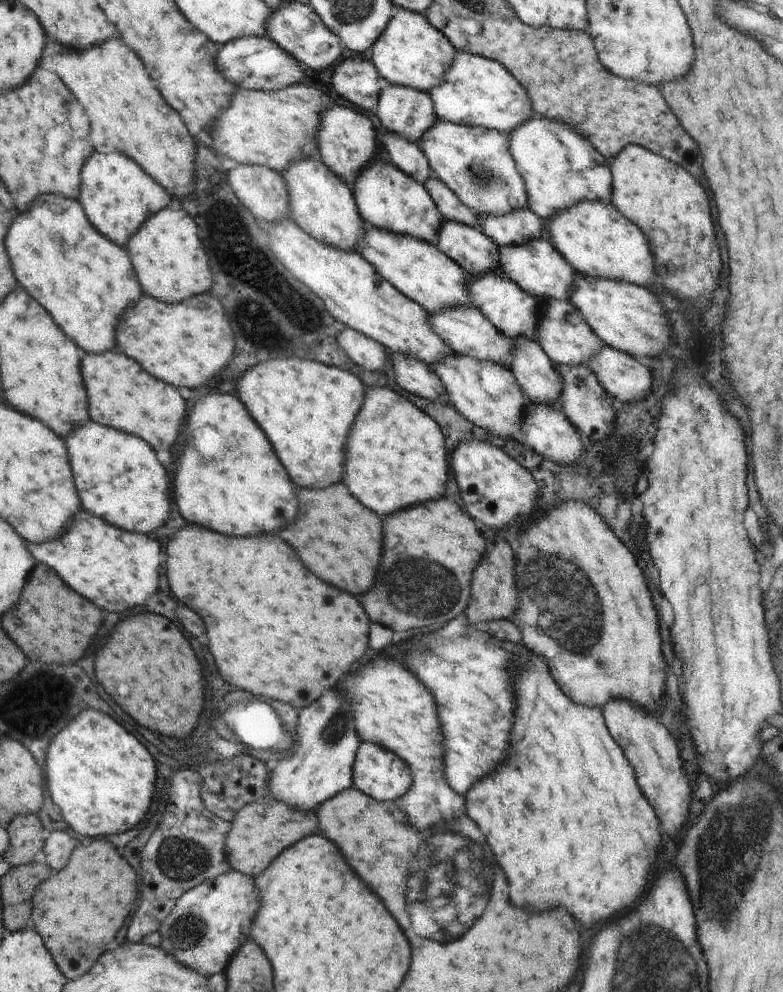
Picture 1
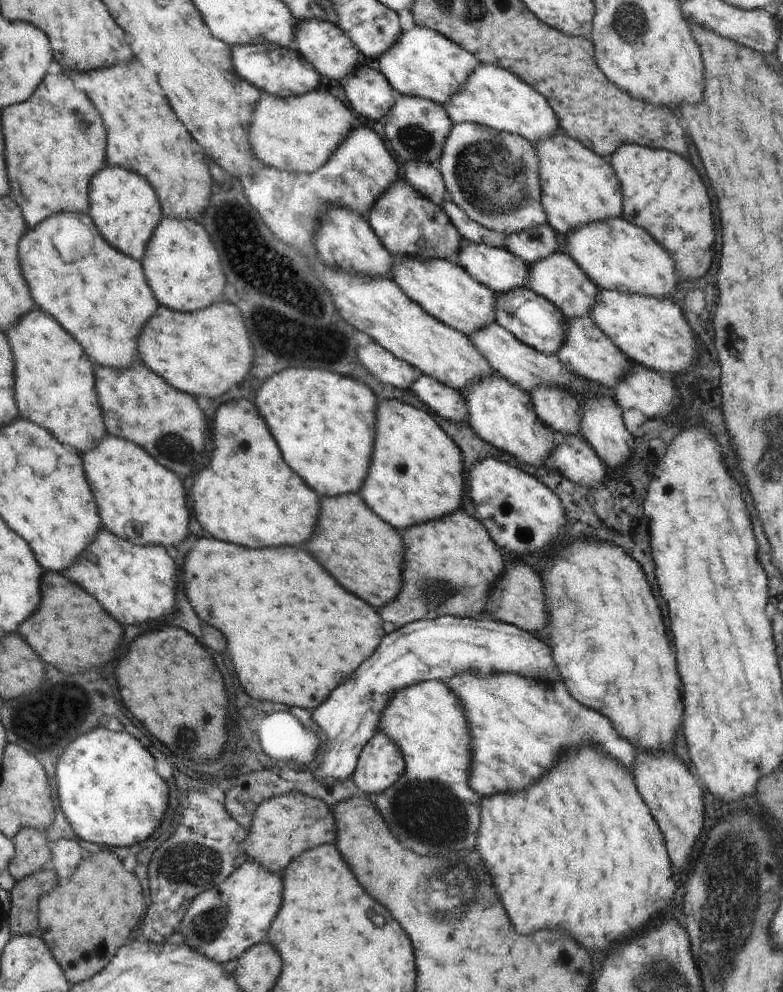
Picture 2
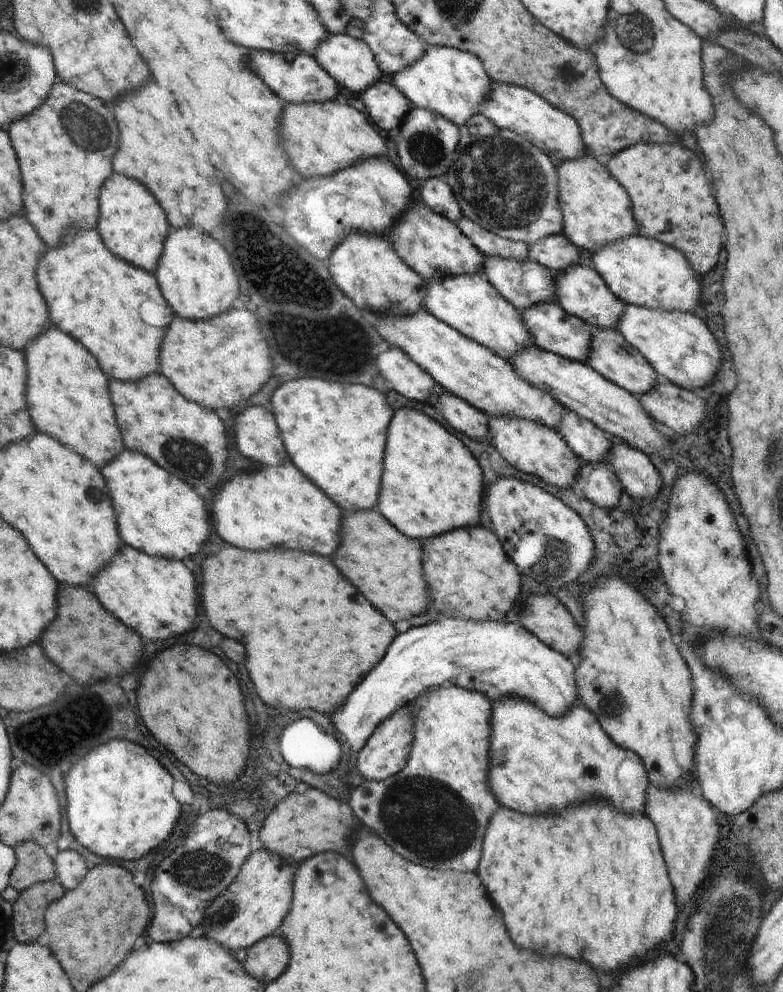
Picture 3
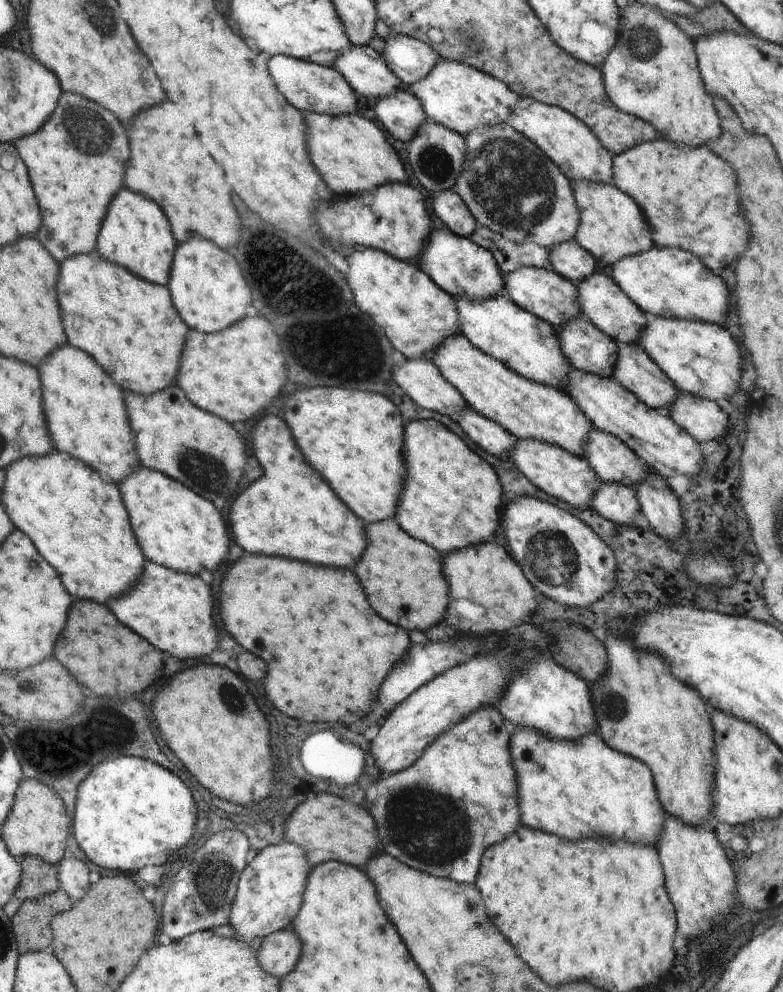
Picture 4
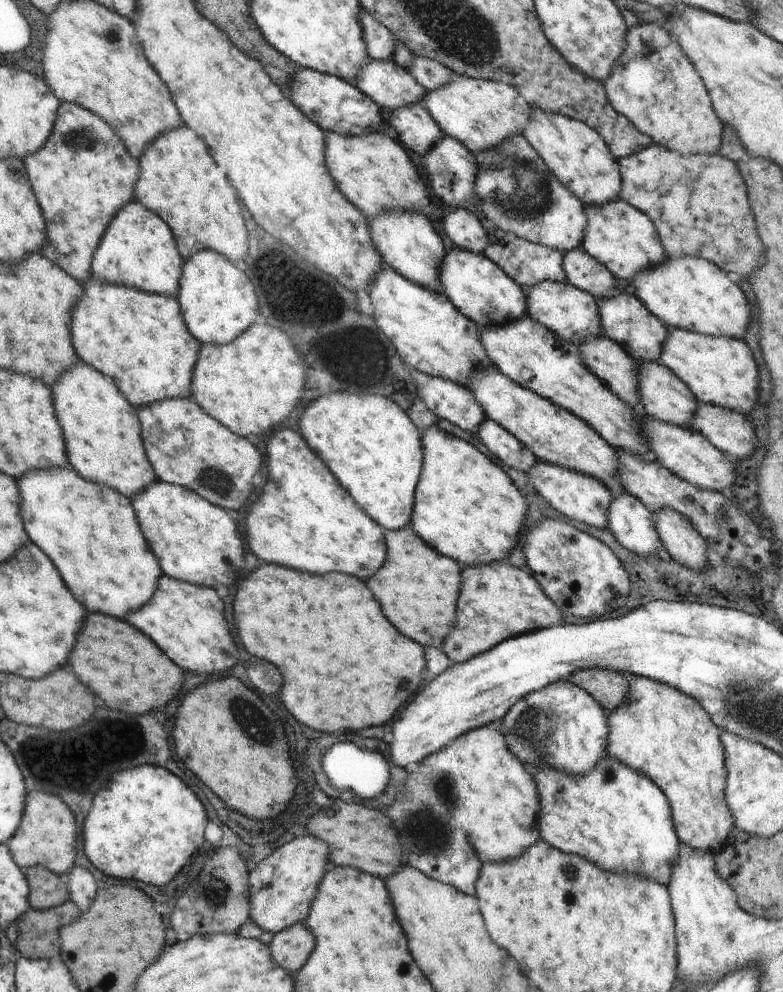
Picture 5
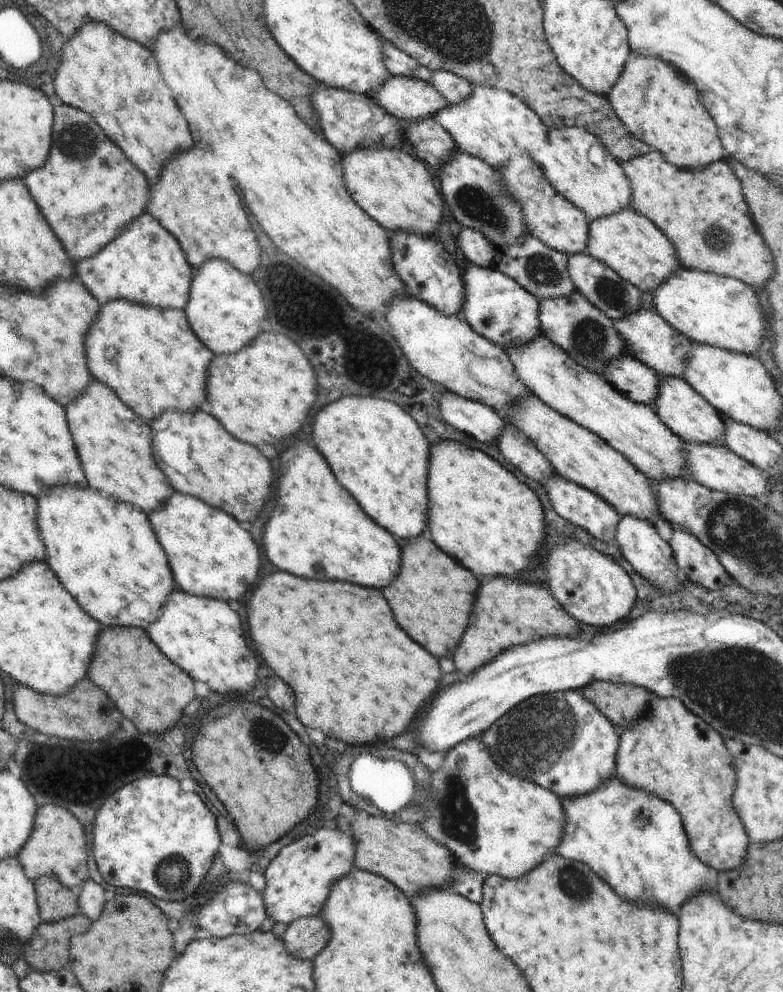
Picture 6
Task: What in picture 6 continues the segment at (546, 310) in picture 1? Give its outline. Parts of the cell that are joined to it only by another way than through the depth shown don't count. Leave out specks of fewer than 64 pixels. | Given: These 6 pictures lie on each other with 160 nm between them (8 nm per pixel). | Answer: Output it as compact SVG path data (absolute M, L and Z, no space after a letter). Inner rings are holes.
M680 377L659 378L659 392L653 408L670 430L684 443L724 445L725 424L717 410Z

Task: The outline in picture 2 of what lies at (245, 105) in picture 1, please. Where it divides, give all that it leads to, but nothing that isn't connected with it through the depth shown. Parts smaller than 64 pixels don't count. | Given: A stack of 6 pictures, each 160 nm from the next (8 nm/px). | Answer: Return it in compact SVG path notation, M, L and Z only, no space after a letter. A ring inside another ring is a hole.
M323 87L288 98L260 91L260 100L252 112L252 123L249 125L250 148L259 164L293 176L306 176L326 164L332 152L346 140L348 132L362 124Z

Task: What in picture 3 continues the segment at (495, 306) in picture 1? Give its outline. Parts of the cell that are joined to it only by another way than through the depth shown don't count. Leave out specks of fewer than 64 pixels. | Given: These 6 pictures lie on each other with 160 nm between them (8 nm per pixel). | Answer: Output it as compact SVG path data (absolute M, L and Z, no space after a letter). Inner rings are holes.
M556 300L534 304L522 310L520 316L522 316L522 320L524 320L524 324L526 324L526 328L528 328L530 336L532 336L532 342L540 349L575 362L585 363L588 360L590 342L592 342L590 326L580 318L566 314Z

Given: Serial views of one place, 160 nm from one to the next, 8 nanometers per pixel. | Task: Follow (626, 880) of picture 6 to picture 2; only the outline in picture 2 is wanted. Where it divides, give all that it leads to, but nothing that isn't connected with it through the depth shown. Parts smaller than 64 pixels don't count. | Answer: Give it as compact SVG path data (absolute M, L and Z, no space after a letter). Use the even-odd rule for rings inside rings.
M462 672L458 676L452 676L447 686L462 702L464 716L468 722L470 732L470 752L472 762L468 768L468 784L476 794L492 796L498 792L520 792L528 786L532 786L544 772L552 770L556 766L556 760L562 752L562 748L578 748L582 744L598 744L608 756L612 756L616 762L620 762L624 768L632 770L636 760L635 746L628 742L624 736L618 736L614 724L601 713L591 708L584 708L580 701L572 700L566 686L558 682L536 682L520 674L508 672L492 672L488 676L476 676L472 672Z

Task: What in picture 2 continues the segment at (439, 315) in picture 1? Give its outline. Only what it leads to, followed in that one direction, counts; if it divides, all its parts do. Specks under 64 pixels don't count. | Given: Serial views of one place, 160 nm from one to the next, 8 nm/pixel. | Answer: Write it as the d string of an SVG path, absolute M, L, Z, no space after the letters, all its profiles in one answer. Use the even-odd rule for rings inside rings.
M496 322L488 324L486 328L480 328L478 332L472 332L472 335L468 336L468 340L472 342L476 352L480 352L480 356L484 356L484 360L488 362L491 370L499 373L506 380L510 380L512 384L516 384L524 392L532 392L536 386L542 386L542 384L544 386L552 384L566 388L574 396L588 394L588 388L584 386L584 382L568 372L568 368L564 368L560 364L557 356L546 356L537 352L534 348L518 341Z

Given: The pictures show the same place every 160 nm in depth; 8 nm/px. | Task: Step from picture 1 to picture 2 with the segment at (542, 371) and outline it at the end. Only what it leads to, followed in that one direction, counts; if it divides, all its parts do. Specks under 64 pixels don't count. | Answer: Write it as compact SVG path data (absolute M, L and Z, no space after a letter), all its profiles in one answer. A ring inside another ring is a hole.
M536 386L528 392L534 412L553 431L560 435L580 435L582 408L577 398L560 386Z

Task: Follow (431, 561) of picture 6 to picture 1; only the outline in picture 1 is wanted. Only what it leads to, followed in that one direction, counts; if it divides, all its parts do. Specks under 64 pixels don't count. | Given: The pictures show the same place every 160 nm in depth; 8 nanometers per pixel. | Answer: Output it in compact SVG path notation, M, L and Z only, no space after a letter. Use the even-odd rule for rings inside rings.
M334 484L324 490L302 488L298 492L298 498L300 498L300 518L292 526L284 528L280 536L300 554L302 562L318 578L354 596L368 592L372 588L376 568L380 564L381 516L363 506L348 492L344 484ZM336 550L338 550L338 562L336 562Z

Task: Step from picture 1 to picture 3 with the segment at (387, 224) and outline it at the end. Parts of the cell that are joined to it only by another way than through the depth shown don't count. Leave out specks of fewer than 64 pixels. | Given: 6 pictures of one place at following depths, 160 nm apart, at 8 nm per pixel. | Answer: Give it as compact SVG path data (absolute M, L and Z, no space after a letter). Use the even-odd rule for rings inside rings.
M410 202L408 210L388 230L386 238L398 257L422 279L482 273L484 256L476 246L464 236L452 220L436 214L428 206L419 206Z

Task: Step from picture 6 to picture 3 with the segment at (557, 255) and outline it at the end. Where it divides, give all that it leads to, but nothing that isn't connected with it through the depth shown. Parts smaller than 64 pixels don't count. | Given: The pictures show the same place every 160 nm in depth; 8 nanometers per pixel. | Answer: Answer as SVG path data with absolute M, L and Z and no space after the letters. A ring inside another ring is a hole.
M466 216L458 220L457 226L483 256L498 256L508 260L528 259L528 245L521 241L502 239L496 234L487 232Z

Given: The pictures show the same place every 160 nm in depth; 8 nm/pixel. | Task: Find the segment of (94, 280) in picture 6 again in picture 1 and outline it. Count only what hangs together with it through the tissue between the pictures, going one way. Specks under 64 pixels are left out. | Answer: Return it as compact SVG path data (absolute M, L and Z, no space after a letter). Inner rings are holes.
M122 153L92 154L92 160L84 164L82 170L82 191L79 204L88 212L88 220L98 228L100 234L110 238L116 245L126 245L128 238L139 231L146 221L159 211L166 209L170 202L170 194L163 186L154 182L146 170Z

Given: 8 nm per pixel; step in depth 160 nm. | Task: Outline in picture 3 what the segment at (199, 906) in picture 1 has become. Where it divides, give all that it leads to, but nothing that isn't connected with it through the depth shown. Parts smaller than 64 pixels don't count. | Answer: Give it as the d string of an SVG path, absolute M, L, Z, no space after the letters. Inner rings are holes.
M268 850L251 852L234 882L206 908L198 924L204 931L202 938L214 940L235 954L241 949L251 948L266 936L275 934L292 904L294 868Z

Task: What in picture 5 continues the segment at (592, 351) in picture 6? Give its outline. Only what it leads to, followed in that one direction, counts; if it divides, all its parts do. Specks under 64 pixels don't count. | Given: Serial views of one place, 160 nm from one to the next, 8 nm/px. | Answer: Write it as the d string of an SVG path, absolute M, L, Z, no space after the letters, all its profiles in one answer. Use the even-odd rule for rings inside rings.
M544 280L544 282L536 284L533 288L526 288L524 291L527 314L544 327L550 328L561 339L578 344L603 335L600 318L598 318L598 305L588 292L583 292L568 282L560 283L552 280Z

